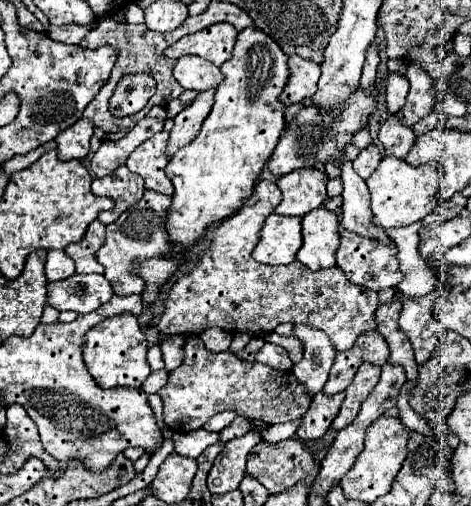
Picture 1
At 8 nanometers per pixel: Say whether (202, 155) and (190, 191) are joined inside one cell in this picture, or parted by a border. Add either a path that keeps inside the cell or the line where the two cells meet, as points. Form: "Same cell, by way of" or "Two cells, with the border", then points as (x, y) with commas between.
Same cell, by way of (194, 173)

